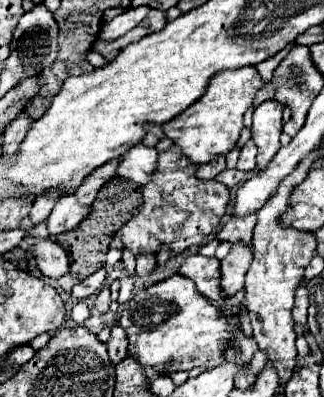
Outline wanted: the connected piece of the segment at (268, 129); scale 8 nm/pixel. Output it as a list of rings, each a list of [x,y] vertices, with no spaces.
[[[267,100],[253,112],[253,142],[259,148],[257,154],[257,170],[265,170],[265,166],[273,160],[279,150],[279,134],[283,130],[281,122],[283,106],[275,100]]]

